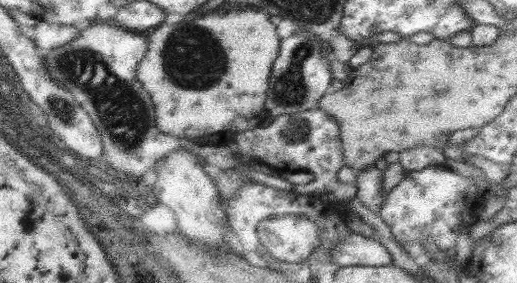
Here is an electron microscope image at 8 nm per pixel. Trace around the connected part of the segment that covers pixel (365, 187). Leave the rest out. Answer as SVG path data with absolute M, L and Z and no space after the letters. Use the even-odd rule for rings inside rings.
M371 165L358 172L355 178L353 185L356 188L355 196L359 203L369 211L375 212L375 209L382 206L383 196L380 194L383 187L382 172Z

